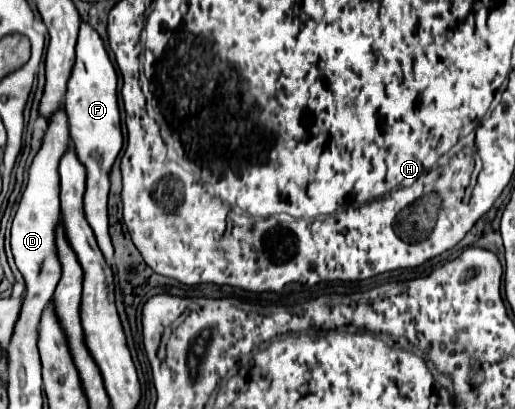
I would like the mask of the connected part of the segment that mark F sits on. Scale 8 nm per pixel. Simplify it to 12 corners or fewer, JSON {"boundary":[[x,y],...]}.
{"boundary":[[80,23],[64,109],[84,213],[112,263],[106,201],[122,149],[116,69]]}

